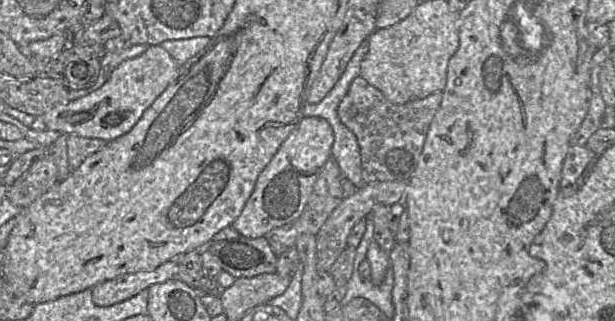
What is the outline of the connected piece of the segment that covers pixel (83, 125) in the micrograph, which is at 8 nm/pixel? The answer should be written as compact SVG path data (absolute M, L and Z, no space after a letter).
M151 45L141 55L127 59L119 64L110 74L108 80L97 90L56 105L42 115L42 123L47 130L68 133L84 138L96 138L105 142L112 141L129 132L143 115L144 111L179 75L180 66L160 45Z

